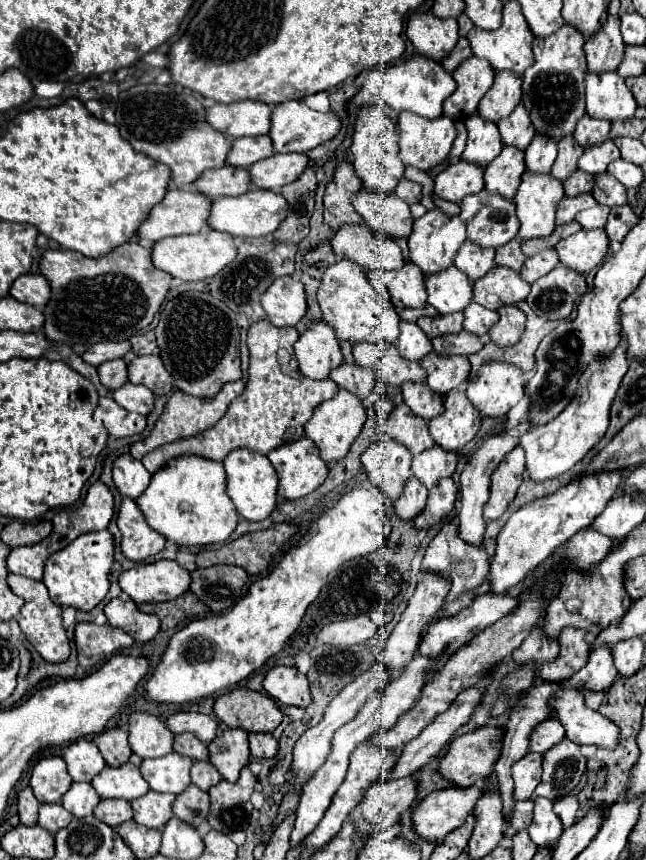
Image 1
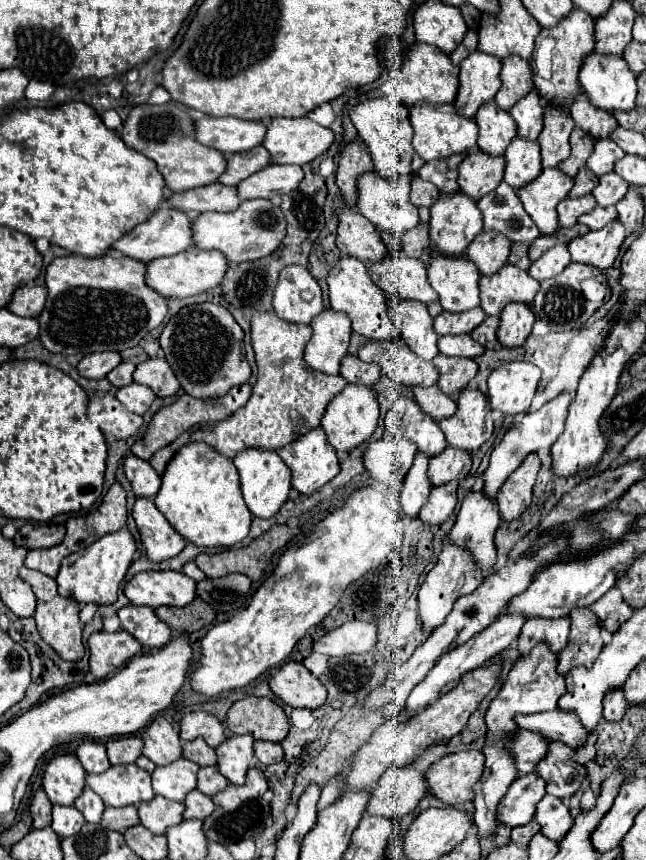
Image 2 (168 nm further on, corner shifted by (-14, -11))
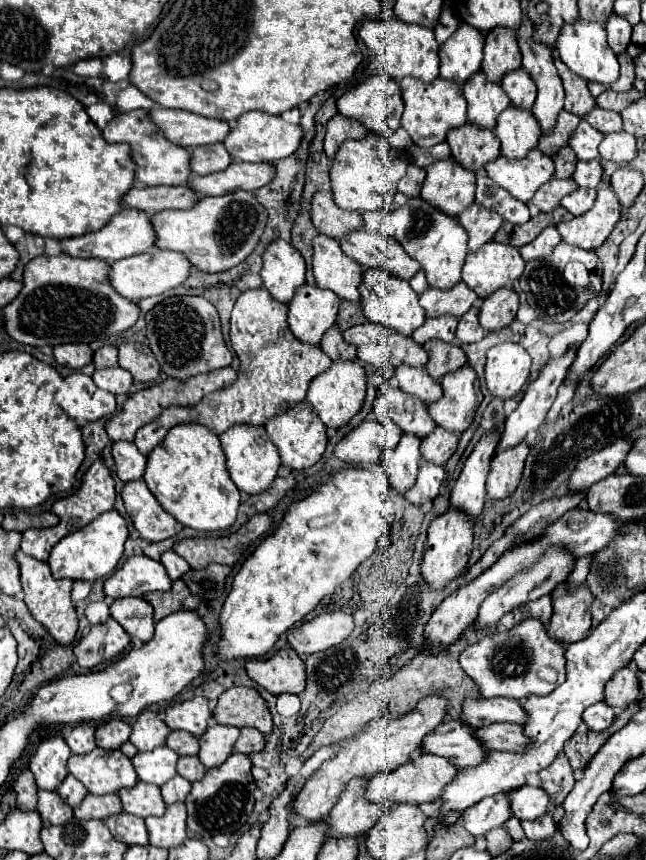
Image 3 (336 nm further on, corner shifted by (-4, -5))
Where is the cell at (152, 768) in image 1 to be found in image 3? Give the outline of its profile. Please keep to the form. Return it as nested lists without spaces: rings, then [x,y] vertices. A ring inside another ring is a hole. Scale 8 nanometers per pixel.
[[[157,746],[151,752],[137,752],[131,758],[131,764],[143,782],[151,782],[163,786],[169,778],[177,774],[177,754],[167,746]]]

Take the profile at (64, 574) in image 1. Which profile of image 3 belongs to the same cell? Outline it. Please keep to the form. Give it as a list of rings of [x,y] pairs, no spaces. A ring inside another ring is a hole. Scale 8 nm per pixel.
[[[109,510],[101,516],[97,516],[91,524],[79,528],[77,532],[71,532],[69,536],[61,538],[49,556],[49,566],[55,578],[71,578],[71,580],[87,580],[93,582],[97,578],[107,576],[115,570],[119,558],[123,556],[123,544],[127,540],[127,520],[117,512]]]

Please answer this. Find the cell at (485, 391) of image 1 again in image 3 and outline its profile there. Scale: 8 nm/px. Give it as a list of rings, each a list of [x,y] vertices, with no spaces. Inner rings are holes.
[[[503,342],[487,350],[485,384],[497,398],[515,398],[527,384],[531,356],[521,344]]]

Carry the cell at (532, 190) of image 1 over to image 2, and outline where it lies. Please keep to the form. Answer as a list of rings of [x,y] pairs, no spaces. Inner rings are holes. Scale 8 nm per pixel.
[[[543,168],[543,172],[527,188],[521,188],[517,192],[517,196],[521,198],[527,214],[533,218],[533,222],[541,230],[541,236],[553,236],[557,232],[557,228],[559,228],[557,204],[567,198],[571,188],[573,188],[573,178],[563,176],[563,172],[559,168]]]

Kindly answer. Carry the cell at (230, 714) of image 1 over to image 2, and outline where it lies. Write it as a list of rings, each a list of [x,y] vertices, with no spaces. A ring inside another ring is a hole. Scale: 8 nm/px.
[[[245,696],[227,712],[227,726],[233,734],[251,734],[255,740],[283,742],[289,722],[279,704],[269,698]]]

